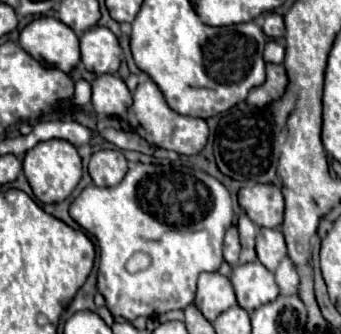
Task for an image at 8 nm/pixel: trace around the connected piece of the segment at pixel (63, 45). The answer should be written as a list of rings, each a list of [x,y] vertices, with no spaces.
[[[43,16],[27,24],[19,34],[19,44],[43,66],[59,68],[67,74],[81,60],[79,38],[75,32],[51,16]]]

